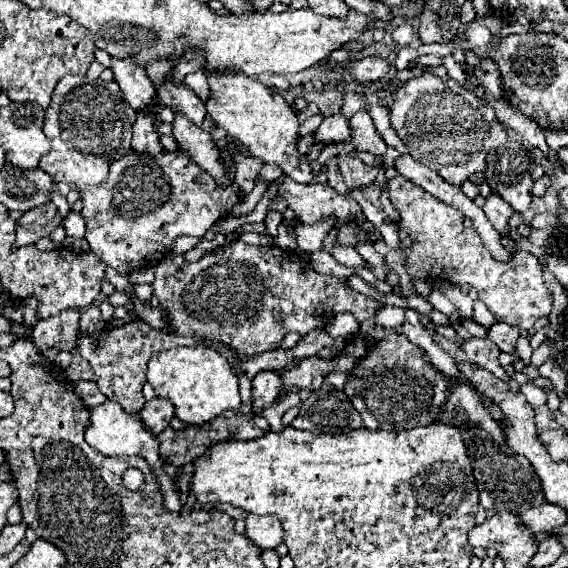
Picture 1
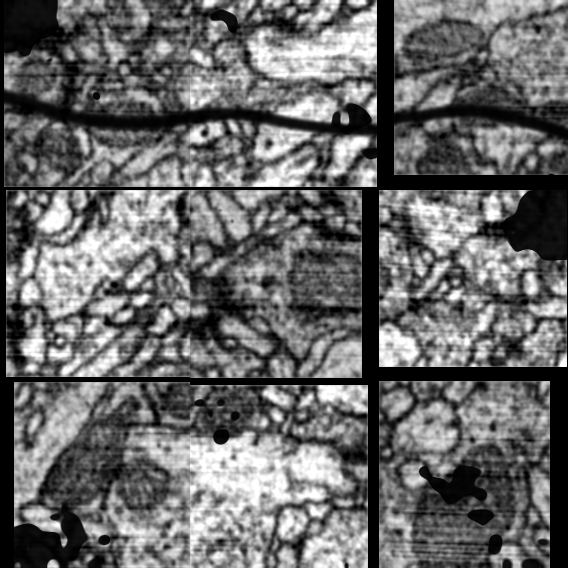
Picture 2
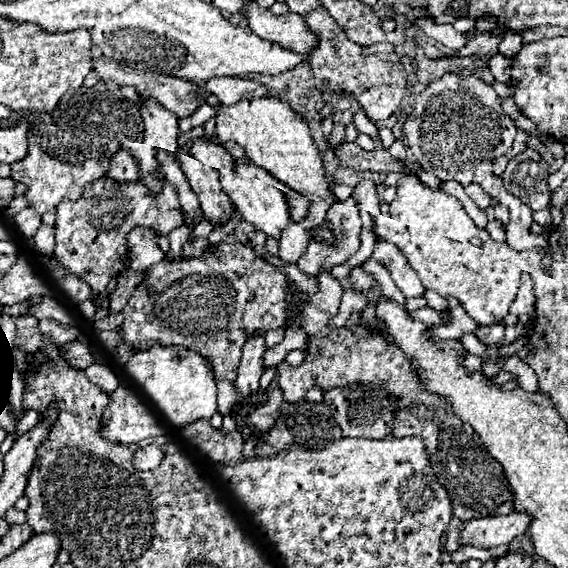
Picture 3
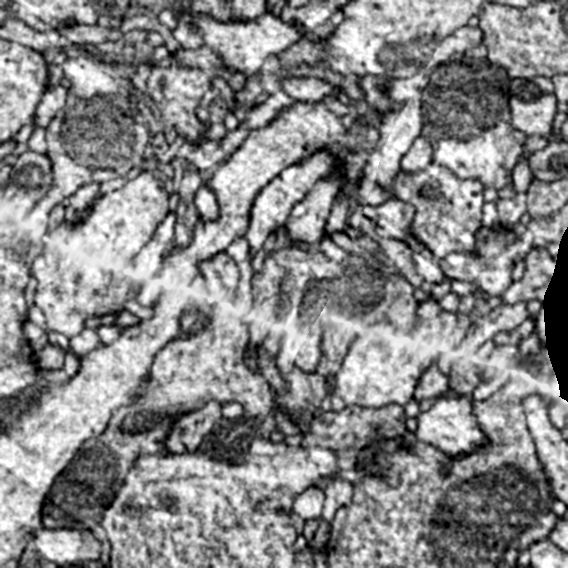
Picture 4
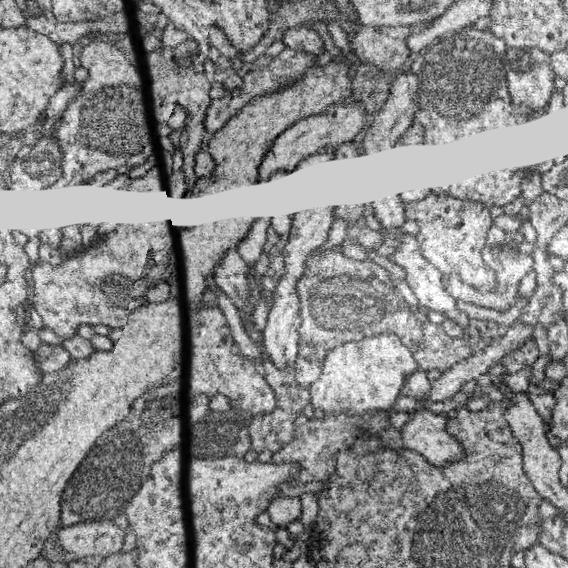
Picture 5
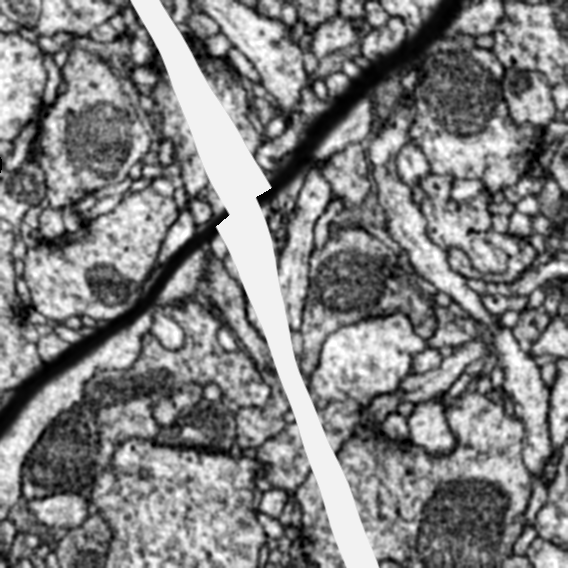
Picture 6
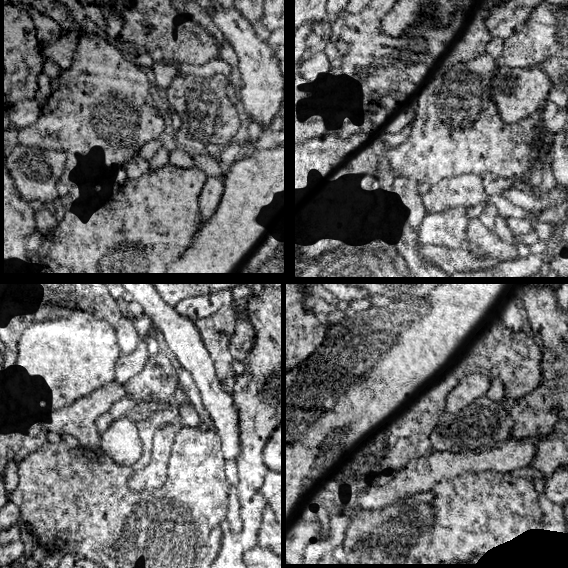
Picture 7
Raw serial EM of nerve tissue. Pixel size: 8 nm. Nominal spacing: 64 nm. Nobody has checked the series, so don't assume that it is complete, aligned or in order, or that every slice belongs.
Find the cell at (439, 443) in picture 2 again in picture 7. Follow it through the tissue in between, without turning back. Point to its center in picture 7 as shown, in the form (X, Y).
(123, 442)

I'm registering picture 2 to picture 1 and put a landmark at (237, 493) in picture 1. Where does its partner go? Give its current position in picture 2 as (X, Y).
(320, 491)

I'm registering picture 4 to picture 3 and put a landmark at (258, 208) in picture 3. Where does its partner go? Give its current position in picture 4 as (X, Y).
(273, 212)

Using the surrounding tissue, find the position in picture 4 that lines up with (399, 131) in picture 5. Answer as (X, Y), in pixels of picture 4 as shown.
(401, 150)

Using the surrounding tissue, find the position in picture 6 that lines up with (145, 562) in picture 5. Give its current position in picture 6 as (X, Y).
(105, 544)

